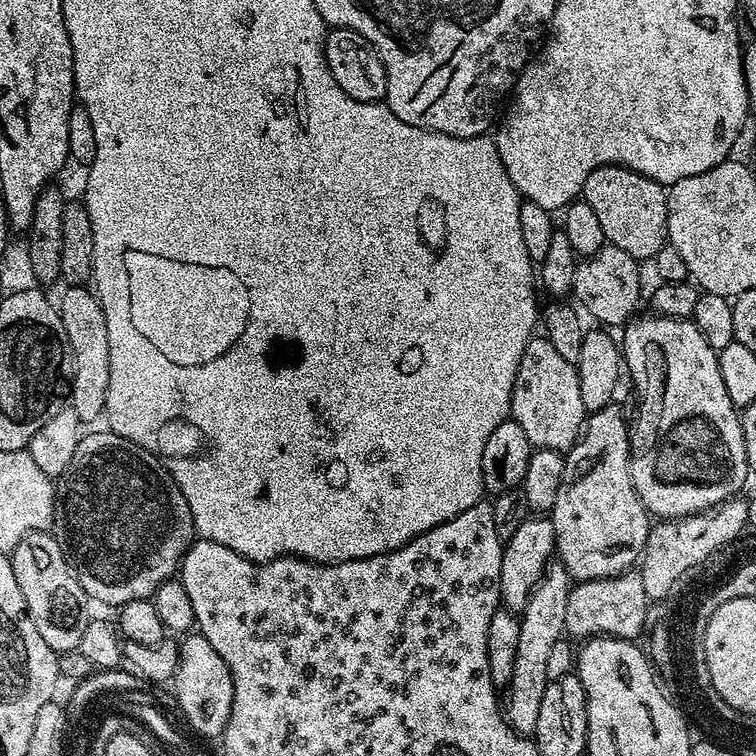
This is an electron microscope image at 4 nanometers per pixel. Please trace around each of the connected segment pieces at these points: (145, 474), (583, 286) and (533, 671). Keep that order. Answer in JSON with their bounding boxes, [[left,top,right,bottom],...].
[[54,432,194,606],[571,243,640,325],[502,563,570,734]]

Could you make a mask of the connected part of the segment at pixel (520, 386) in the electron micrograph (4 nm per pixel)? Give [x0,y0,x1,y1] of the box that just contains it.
[510,338,587,454]

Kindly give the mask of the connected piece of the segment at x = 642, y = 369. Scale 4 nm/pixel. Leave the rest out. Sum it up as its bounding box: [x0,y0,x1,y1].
[622,315,750,520]

